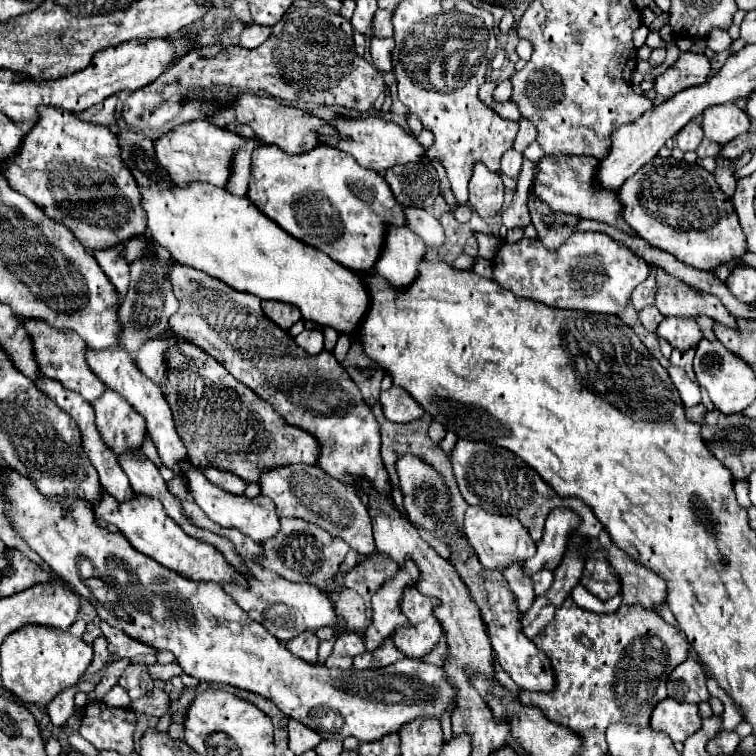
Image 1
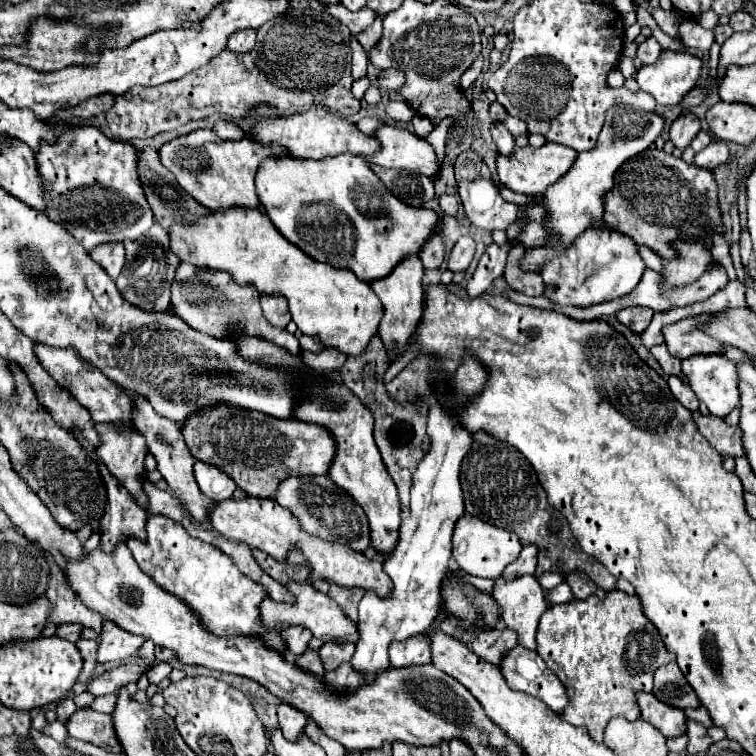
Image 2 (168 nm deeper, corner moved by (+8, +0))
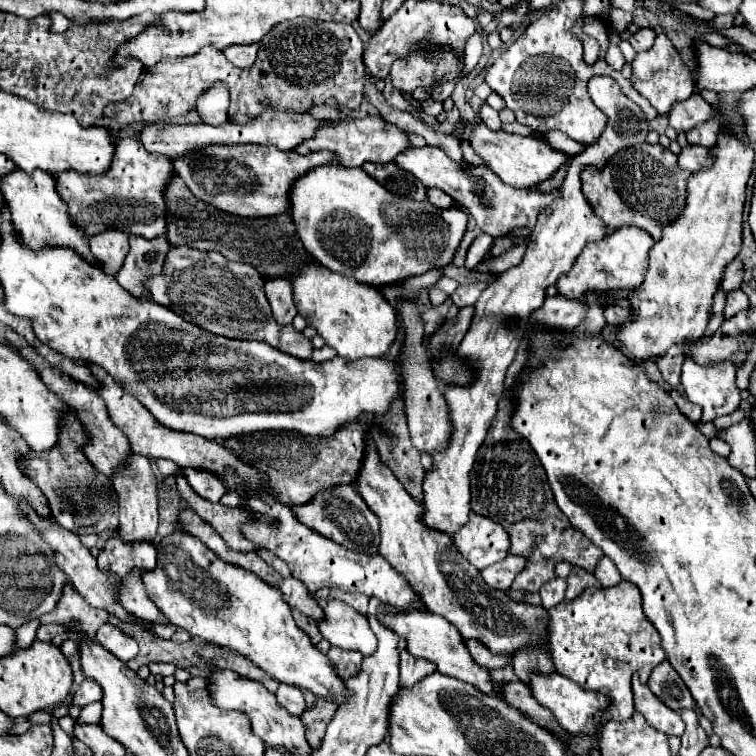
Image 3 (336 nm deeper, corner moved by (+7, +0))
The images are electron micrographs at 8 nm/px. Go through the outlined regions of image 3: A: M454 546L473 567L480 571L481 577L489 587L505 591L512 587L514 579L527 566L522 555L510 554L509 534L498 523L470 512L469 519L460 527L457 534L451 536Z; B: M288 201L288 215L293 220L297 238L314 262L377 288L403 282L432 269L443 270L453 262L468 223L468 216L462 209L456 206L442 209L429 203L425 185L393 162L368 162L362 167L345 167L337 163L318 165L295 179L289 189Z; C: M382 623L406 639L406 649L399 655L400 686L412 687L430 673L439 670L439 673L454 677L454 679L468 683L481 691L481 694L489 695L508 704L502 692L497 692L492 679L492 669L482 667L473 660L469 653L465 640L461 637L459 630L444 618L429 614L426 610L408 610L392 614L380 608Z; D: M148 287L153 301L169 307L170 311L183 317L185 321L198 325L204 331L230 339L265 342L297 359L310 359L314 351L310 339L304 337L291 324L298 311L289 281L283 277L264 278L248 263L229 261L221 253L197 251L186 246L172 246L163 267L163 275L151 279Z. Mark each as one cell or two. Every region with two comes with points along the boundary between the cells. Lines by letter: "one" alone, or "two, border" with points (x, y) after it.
A: two, border (510, 554), (507, 554), (492, 565), (485, 566), (480, 571)
B: two, border (361, 169), (394, 194), (417, 201), (426, 200)
C: two, border (406, 647), (411, 654), (427, 658), (438, 669)
D: two, border (266, 278), (263, 291), (271, 311), (271, 316), (281, 325), (290, 324)

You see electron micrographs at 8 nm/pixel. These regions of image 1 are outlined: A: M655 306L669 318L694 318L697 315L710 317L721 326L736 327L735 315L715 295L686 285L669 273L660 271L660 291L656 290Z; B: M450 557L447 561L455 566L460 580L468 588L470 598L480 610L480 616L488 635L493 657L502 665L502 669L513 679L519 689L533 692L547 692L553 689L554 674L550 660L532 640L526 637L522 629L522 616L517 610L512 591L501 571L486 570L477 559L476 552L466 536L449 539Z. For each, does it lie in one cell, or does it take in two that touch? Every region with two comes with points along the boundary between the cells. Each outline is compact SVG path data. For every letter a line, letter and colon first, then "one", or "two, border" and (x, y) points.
A: one
B: one

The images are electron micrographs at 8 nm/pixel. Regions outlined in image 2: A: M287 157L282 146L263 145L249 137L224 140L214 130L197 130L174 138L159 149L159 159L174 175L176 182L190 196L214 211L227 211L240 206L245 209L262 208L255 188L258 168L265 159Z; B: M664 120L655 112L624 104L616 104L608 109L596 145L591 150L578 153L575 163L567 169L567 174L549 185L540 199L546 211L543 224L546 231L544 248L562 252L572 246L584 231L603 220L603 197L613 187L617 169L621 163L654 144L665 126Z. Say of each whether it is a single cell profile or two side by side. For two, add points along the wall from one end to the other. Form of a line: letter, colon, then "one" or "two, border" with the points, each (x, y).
A: one
B: one

